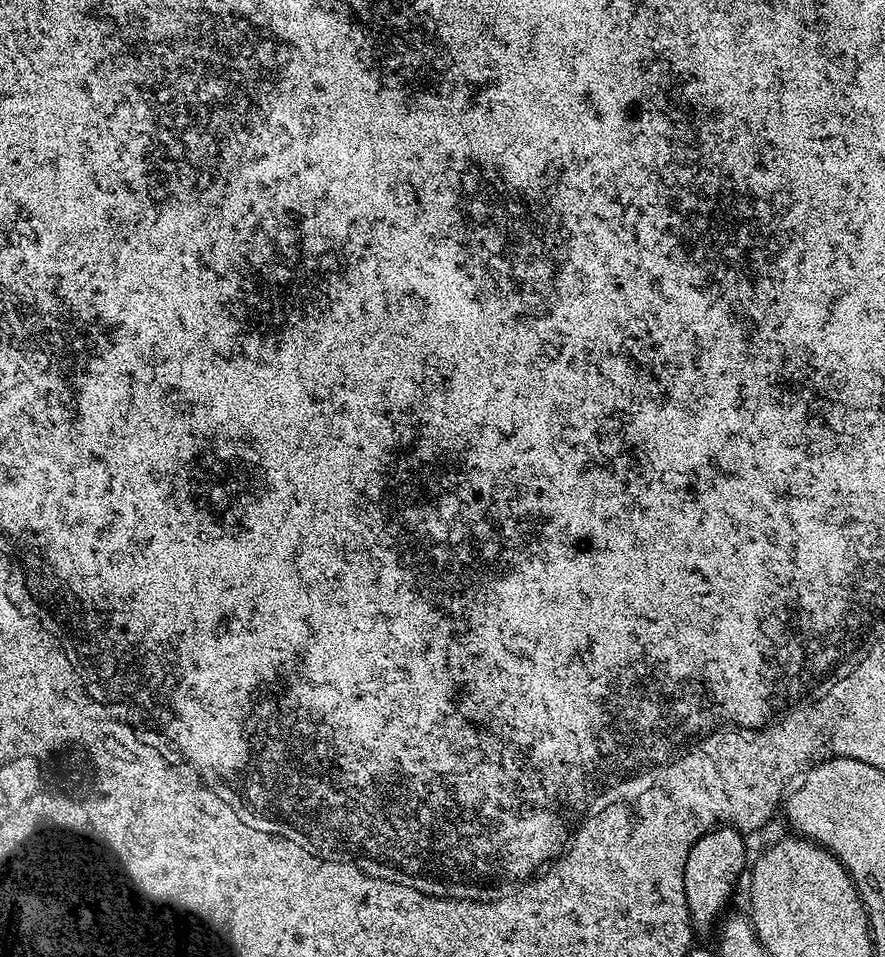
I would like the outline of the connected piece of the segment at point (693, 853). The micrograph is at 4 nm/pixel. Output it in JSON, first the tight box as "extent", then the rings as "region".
{"extent":[684,826,746,933],"region":[[[717,826],[711,828],[706,834],[702,834],[698,838],[698,842],[694,842],[694,846],[690,850],[690,854],[686,858],[686,870],[684,871],[684,889],[686,890],[686,906],[688,913],[692,919],[692,927],[697,933],[708,932],[717,927],[721,923],[722,915],[720,911],[728,904],[728,899],[732,896],[732,887],[736,884],[736,876],[745,875],[746,864],[744,868],[744,840],[745,833],[739,828],[731,826]]]}

